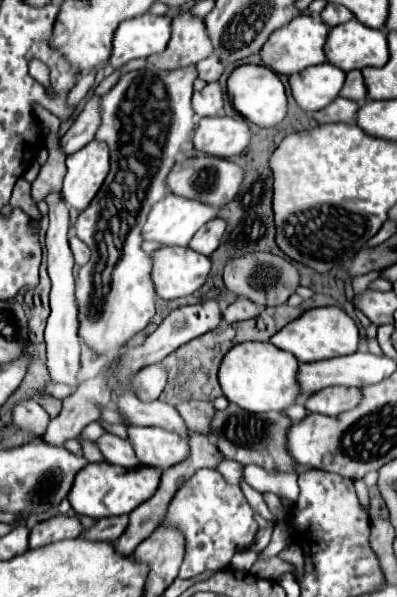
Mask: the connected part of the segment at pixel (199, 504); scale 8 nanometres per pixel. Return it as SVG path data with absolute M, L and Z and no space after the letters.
M198 469L172 497L162 525L174 527L184 535L186 555L180 567L180 579L190 579L208 569L224 569L236 551L246 549L258 525L252 517L252 509L238 485L228 483L214 469Z

